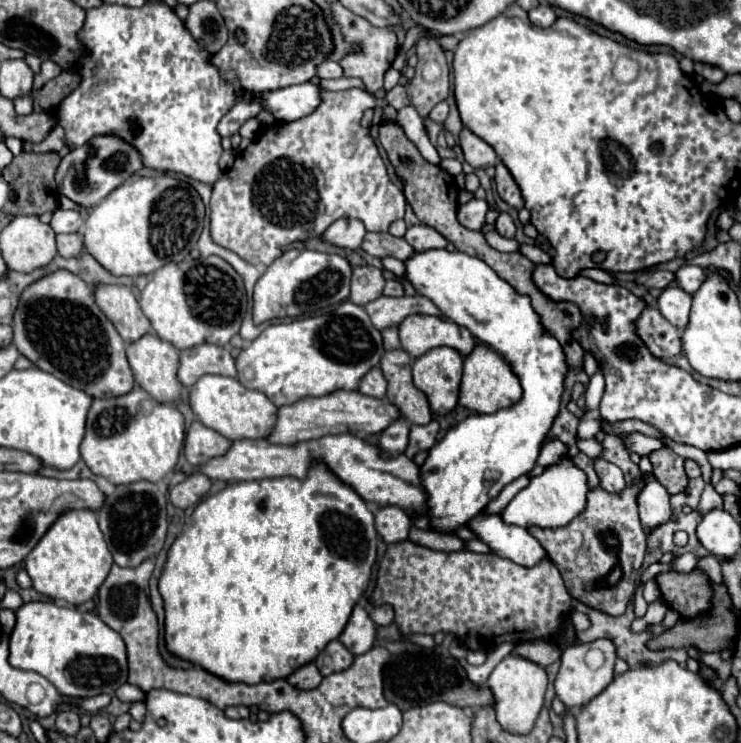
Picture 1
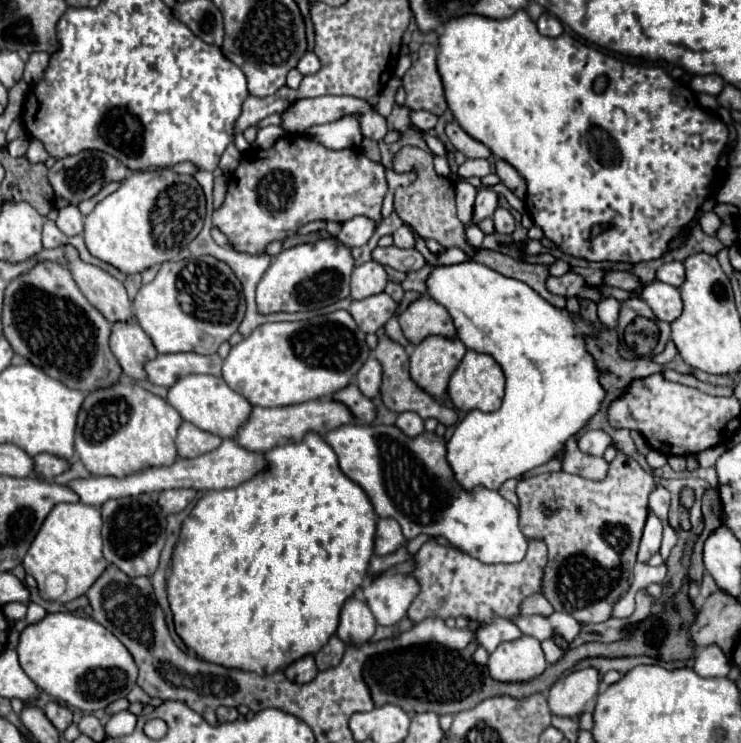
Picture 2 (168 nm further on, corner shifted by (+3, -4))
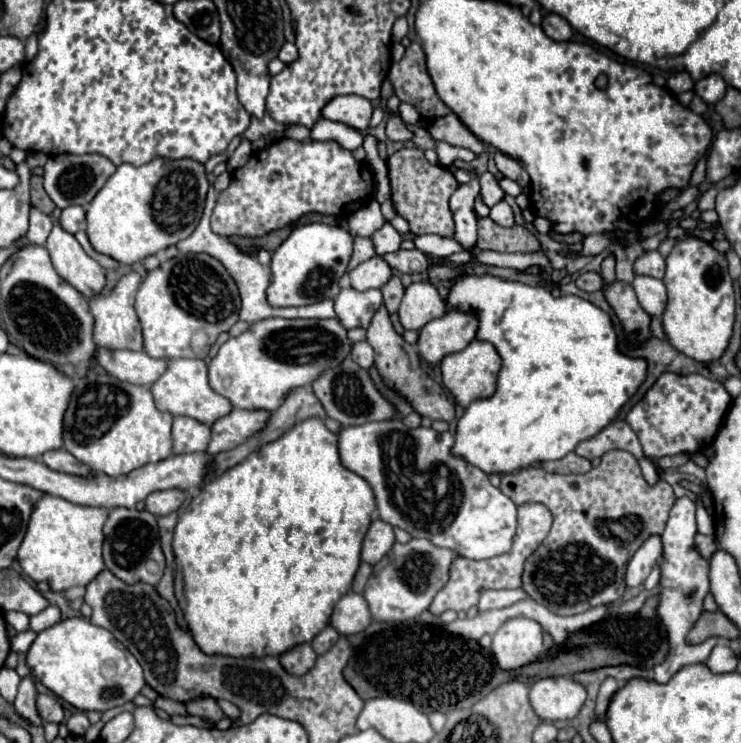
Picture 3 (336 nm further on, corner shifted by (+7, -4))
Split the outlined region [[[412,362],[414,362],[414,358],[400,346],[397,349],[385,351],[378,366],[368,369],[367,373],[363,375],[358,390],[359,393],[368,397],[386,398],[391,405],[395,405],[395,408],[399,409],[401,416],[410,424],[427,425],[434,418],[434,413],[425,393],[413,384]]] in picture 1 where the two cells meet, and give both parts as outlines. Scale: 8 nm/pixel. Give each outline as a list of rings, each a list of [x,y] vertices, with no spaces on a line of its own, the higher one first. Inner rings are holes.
[[[400,346],[387,350],[378,366],[387,381],[386,399],[399,409],[401,416],[412,425],[427,425],[434,418],[433,410],[423,391],[412,381],[412,358]]]
[[[376,366],[363,375],[358,390],[368,397],[386,398],[387,384],[382,369]]]

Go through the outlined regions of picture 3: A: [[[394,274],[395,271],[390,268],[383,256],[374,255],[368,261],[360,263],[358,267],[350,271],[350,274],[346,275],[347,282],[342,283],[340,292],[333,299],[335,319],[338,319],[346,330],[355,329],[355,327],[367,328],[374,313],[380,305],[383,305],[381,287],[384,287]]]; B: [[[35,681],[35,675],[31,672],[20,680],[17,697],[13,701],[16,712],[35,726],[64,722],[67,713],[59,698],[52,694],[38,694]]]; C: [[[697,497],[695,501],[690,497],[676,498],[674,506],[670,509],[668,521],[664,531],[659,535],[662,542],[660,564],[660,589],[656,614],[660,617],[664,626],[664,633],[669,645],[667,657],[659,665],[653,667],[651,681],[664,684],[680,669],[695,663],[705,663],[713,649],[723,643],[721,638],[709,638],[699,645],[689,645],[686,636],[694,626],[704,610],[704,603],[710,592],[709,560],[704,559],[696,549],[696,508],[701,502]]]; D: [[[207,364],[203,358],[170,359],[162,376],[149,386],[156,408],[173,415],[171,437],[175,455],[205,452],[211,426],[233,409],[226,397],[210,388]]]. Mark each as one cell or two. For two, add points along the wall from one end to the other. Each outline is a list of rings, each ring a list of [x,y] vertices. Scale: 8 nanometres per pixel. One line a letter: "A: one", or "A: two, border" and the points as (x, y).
A: two, border (346, 282), (358, 290), (365, 290), (367, 288), (380, 289)
B: two, border (37, 693), (35, 696), (35, 709), (43, 723)
C: one
D: two, border (173, 416), (177, 414), (191, 416), (210, 426)

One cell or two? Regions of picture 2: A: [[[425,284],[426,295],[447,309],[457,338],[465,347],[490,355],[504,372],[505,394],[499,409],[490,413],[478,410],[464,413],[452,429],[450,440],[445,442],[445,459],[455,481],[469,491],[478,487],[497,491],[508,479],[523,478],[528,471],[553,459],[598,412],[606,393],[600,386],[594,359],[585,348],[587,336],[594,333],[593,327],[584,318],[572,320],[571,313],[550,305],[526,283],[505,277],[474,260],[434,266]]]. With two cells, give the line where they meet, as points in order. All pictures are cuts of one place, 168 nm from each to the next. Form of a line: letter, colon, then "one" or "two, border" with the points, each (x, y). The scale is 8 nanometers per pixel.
A: one

